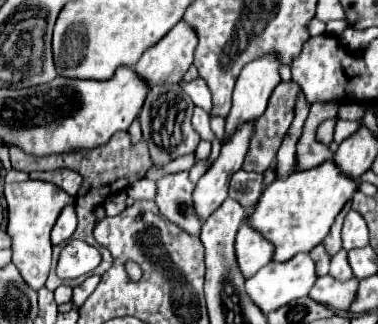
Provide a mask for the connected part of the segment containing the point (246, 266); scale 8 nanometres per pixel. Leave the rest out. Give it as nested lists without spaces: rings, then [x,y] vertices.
[[[243,221],[237,239],[235,239],[235,255],[239,271],[245,279],[255,275],[263,265],[267,265],[273,257],[273,247],[259,233],[255,233],[247,221]]]

